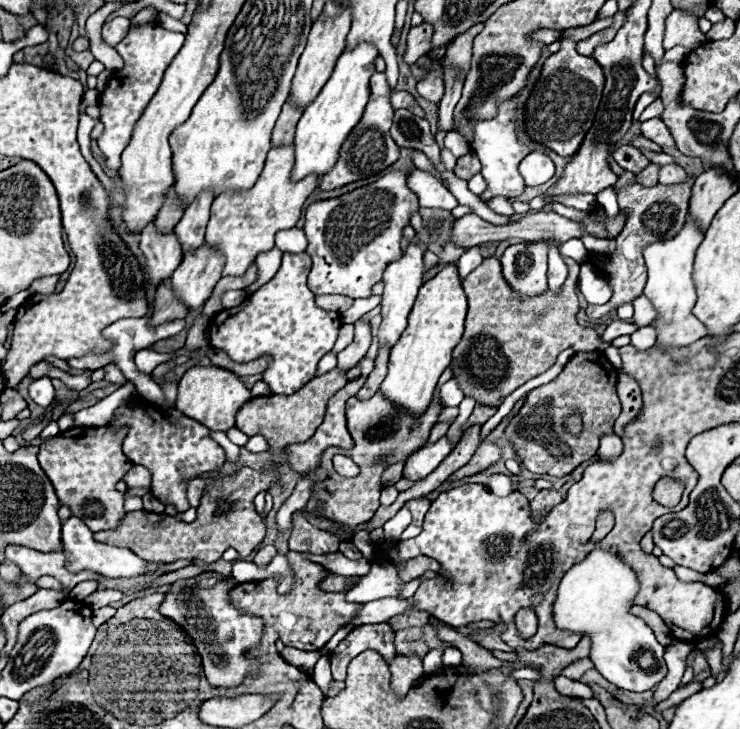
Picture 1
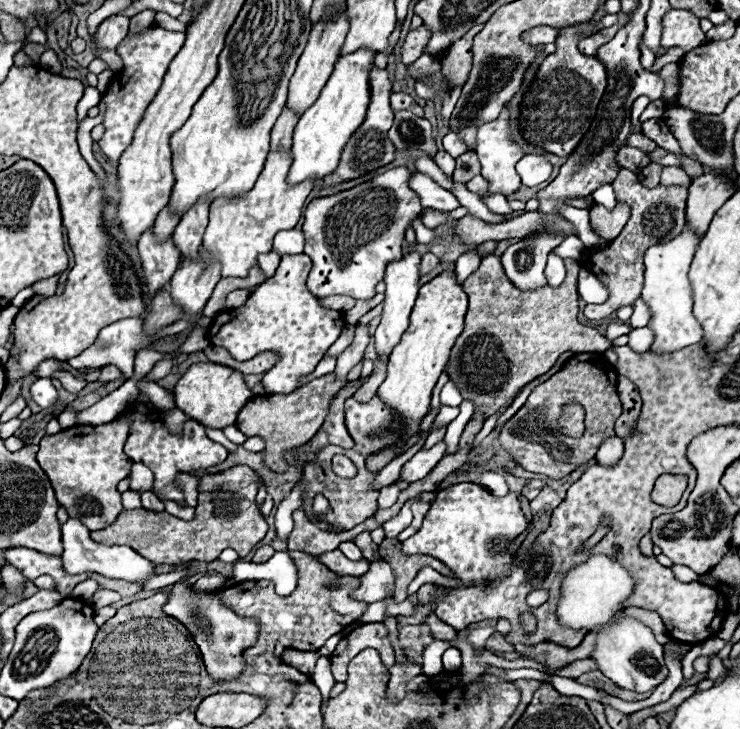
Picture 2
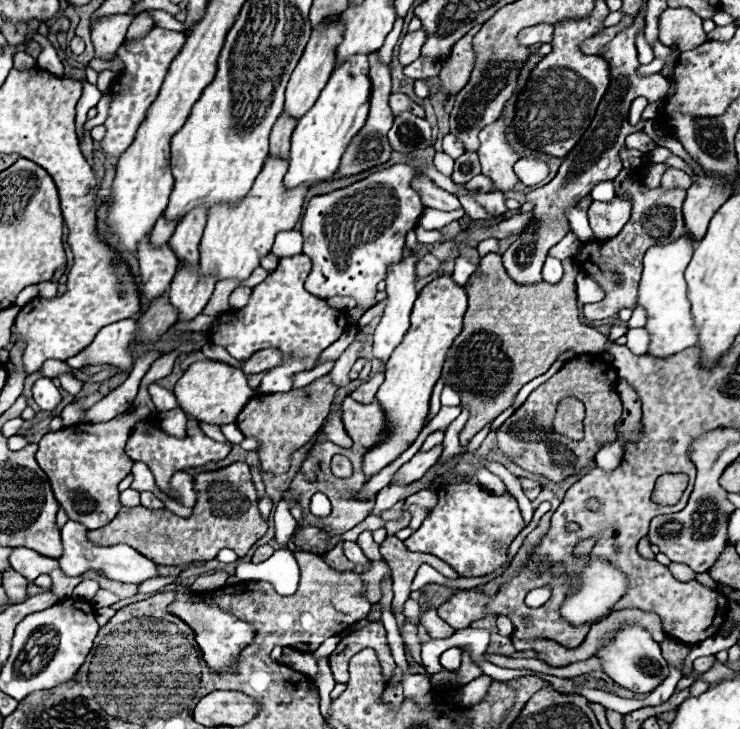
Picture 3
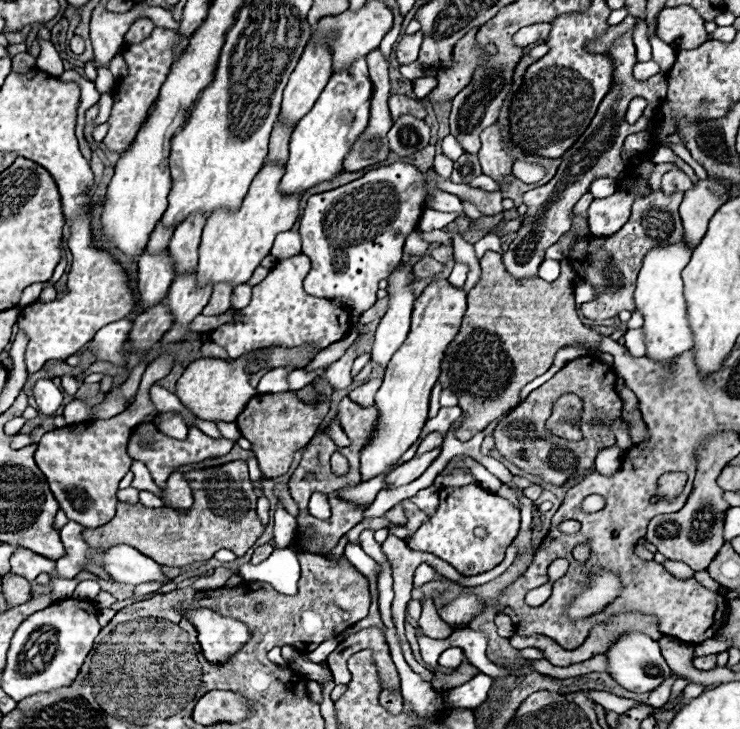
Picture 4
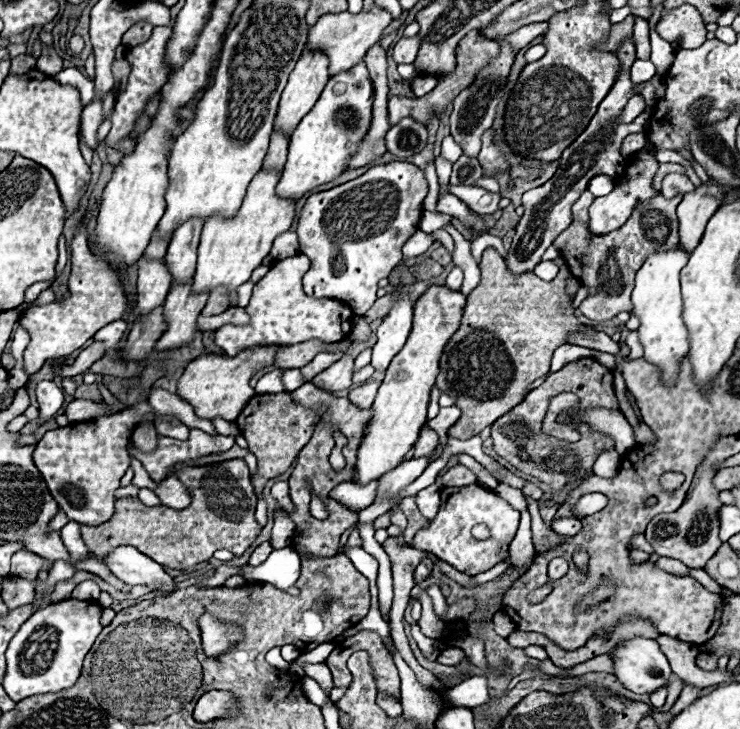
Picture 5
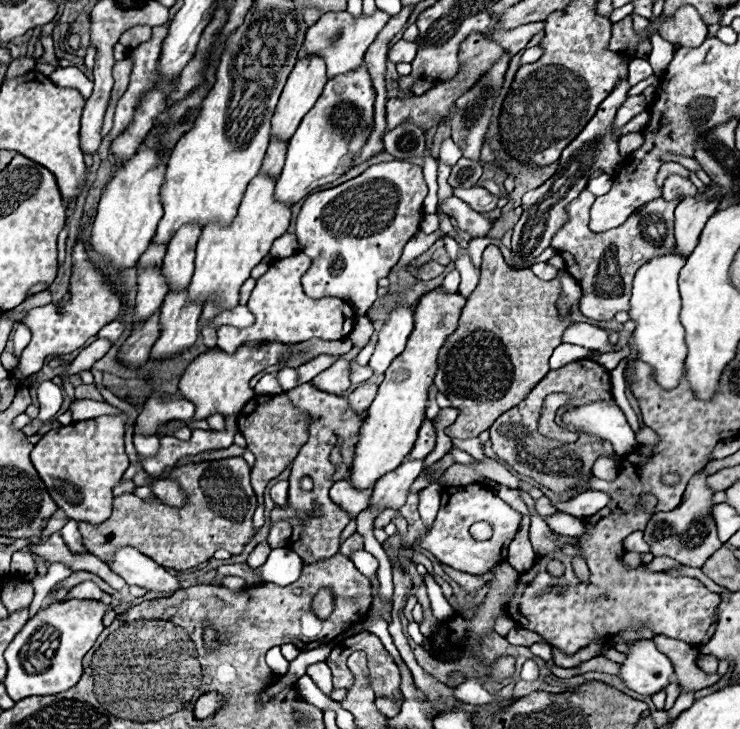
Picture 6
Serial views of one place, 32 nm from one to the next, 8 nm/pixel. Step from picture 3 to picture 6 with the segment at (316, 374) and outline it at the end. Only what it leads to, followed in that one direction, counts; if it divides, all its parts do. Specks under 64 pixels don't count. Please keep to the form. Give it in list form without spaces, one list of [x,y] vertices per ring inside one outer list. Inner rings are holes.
[[[280,368],[278,372],[276,372],[276,378],[278,378],[278,382],[280,382],[280,386],[284,388],[284,390],[292,390],[292,388],[296,388],[298,384],[296,384],[296,370],[294,368]]]

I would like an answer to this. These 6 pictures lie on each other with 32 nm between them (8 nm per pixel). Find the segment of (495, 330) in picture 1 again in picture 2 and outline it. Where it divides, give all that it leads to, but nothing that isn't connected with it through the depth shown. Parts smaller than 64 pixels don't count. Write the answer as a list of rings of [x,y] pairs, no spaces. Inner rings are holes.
[[[488,254],[482,258],[474,276],[470,276],[462,284],[470,304],[464,318],[464,332],[452,346],[444,372],[448,374],[450,382],[454,382],[456,388],[462,392],[464,400],[470,400],[474,404],[474,414],[460,436],[460,450],[450,458],[442,458],[438,468],[434,468],[424,480],[410,486],[410,490],[406,488],[406,492],[402,492],[402,496],[392,508],[378,510],[376,520],[380,524],[398,516],[402,504],[408,498],[414,498],[420,492],[434,492],[436,486],[450,472],[462,466],[468,460],[472,440],[480,432],[484,422],[490,416],[498,414],[524,384],[548,372],[560,354],[568,350],[572,350],[574,354],[601,353],[612,345],[596,328],[578,322],[576,278],[580,272],[580,264],[572,258],[566,258],[564,266],[566,266],[566,278],[560,286],[552,288],[546,284],[538,290],[520,290],[504,274],[500,258],[496,254]]]

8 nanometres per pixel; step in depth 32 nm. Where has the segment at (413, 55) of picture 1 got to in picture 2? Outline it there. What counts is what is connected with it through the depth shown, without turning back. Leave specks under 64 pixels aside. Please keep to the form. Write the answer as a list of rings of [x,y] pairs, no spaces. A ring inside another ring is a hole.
[[[420,26],[420,28],[408,32],[408,36],[406,36],[404,44],[402,44],[402,54],[400,54],[400,60],[402,60],[406,66],[420,58],[426,42],[430,40],[428,36],[430,36],[430,30],[426,30],[426,26]]]

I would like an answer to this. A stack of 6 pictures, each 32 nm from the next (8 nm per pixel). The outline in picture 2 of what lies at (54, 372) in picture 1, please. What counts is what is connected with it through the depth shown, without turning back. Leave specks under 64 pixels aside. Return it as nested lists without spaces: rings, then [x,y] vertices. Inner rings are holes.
[[[66,371],[55,372],[52,378],[58,379],[67,391],[74,394],[81,391],[87,384],[87,381],[84,379],[73,376],[70,372]]]

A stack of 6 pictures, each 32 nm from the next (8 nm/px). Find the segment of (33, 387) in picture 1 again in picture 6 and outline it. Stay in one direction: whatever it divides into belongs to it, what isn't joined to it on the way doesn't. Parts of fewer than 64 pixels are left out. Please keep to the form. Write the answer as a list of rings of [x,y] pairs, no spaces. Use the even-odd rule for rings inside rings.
[[[46,380],[38,386],[38,402],[40,402],[38,420],[40,422],[52,420],[62,404],[62,390],[52,380]]]

